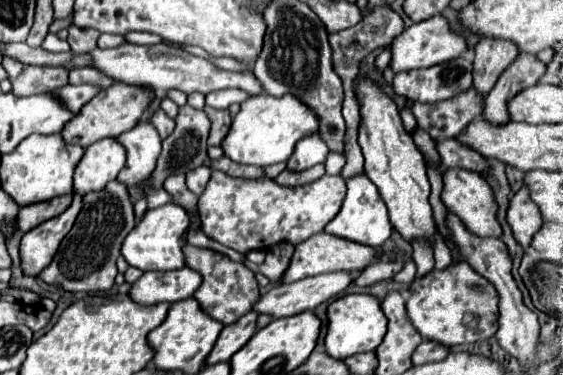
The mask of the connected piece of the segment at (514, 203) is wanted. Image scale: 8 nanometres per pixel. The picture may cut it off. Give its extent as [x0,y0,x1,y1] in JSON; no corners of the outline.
[506,189,542,249]

